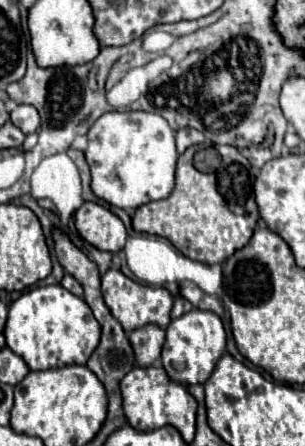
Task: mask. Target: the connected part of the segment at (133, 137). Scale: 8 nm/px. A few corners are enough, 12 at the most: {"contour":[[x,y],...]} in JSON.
{"contour":[[108,111],[88,131],[92,191],[134,211],[174,189],[174,129]]}

